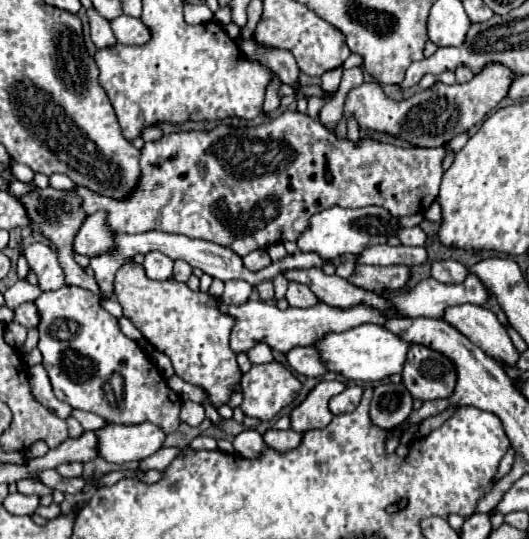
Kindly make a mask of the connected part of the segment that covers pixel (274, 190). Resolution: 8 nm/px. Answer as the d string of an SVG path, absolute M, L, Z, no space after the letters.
M283 112L275 120L255 128L219 124L211 132L177 132L163 136L159 142L147 142L141 150L143 172L139 186L127 200L105 198L87 188L75 188L75 192L83 198L87 214L107 210L107 226L115 232L141 234L147 230L163 230L203 238L245 256L275 242L297 240L313 214L335 204L345 208L381 206L393 216L425 212L439 194L445 154L445 148L395 148L375 140L359 140L359 144L353 146L307 114Z

